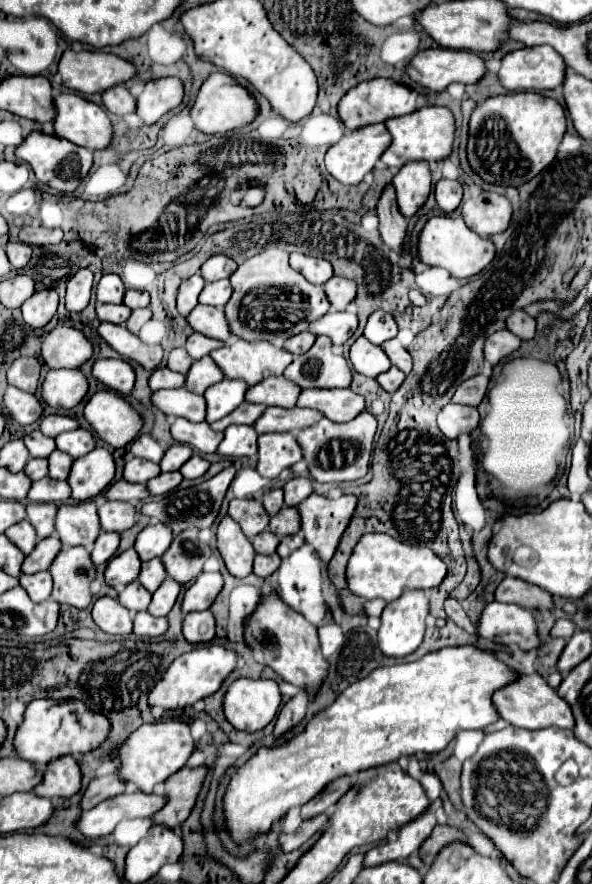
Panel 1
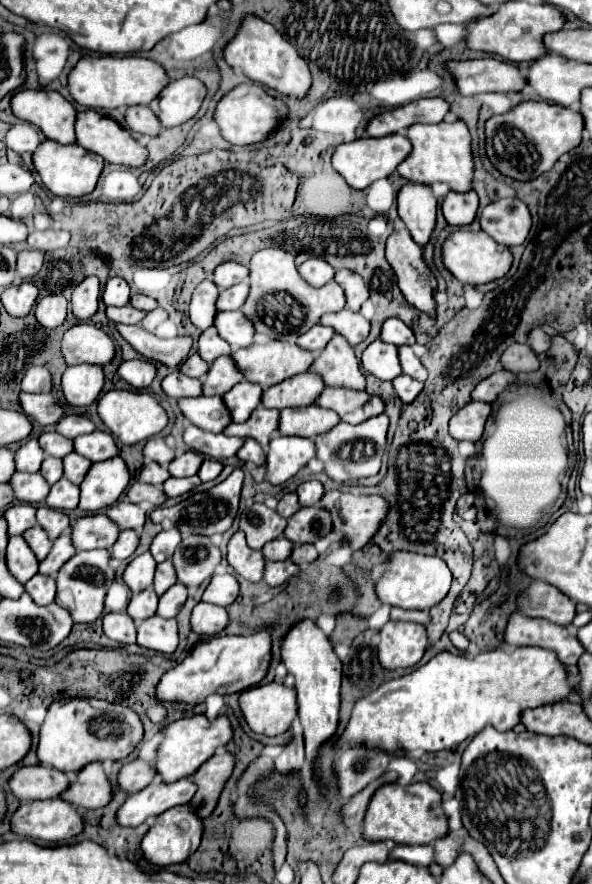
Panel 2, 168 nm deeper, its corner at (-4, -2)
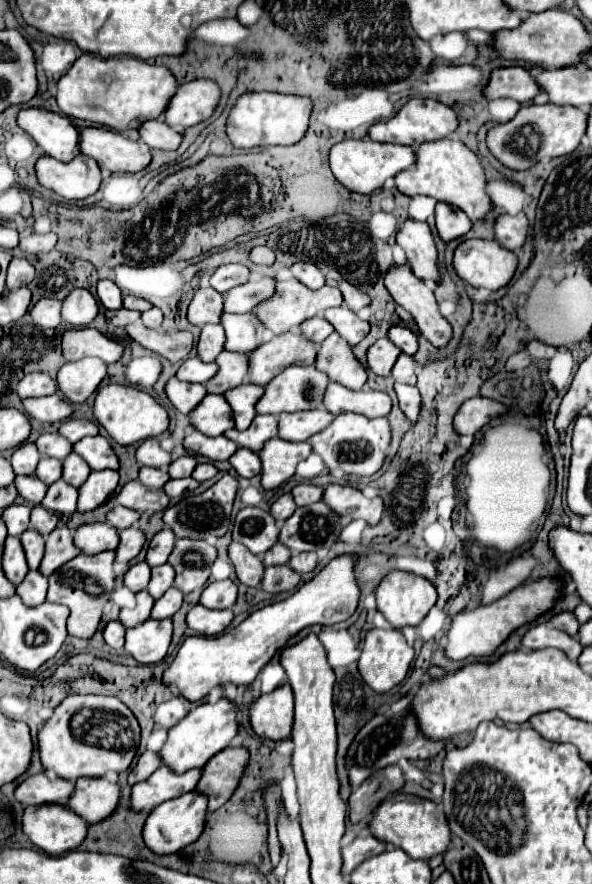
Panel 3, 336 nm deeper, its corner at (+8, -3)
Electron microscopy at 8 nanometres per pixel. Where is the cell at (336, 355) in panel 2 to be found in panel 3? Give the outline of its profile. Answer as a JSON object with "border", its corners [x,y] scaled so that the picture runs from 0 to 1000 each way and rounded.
{"border":[[[561,377],[554,383],[547,383],[530,413],[534,417],[547,420],[557,431],[568,431],[588,440],[608,442],[618,433],[615,415],[598,404],[591,390],[571,377]]]}

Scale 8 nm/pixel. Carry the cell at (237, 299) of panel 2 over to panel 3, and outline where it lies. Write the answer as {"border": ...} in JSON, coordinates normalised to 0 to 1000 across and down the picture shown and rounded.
{"border":[[[449,313],[443,318],[419,318],[405,325],[395,325],[378,334],[378,352],[382,354],[419,354],[439,340],[453,338],[463,331],[463,316]]]}

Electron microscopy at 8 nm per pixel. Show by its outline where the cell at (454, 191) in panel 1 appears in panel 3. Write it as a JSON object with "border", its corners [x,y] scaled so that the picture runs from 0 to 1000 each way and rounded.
{"border":[[[736,230],[736,259],[747,273],[764,273],[784,264],[791,264],[797,250],[784,239],[770,234],[757,234],[753,230]]]}

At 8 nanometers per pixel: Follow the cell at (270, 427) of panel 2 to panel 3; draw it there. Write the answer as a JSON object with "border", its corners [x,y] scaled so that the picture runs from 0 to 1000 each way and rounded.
{"border":[[[432,469],[416,488],[385,485],[378,492],[385,497],[392,497],[402,506],[416,506],[416,508],[436,512],[453,497],[466,494],[466,490],[470,490],[466,469]]]}

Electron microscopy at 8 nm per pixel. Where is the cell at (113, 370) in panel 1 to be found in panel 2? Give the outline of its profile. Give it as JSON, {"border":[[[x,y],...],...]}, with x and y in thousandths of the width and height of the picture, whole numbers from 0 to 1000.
{"border":[[[236,405],[236,407],[216,407],[216,410],[206,410],[203,416],[199,416],[199,423],[226,439],[233,441],[250,441],[257,430],[264,428],[264,412],[247,407],[247,405]]]}

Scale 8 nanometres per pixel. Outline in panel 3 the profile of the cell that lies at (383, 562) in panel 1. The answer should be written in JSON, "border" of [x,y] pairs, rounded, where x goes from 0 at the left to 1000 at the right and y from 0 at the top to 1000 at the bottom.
{"border":[[[659,646],[645,660],[635,664],[635,682],[639,691],[659,702],[666,712],[679,712],[686,707],[706,707],[736,682],[736,664],[713,650],[689,646]]]}

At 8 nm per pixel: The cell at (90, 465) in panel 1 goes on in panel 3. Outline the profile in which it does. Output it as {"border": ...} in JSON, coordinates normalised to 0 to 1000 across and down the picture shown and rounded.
{"border":[[[176,531],[176,533],[155,533],[149,542],[132,553],[132,571],[128,576],[135,580],[155,578],[179,569],[199,551],[199,533]]]}

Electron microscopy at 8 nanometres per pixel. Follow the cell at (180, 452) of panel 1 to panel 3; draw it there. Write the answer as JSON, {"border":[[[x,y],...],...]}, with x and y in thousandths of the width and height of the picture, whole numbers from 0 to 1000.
{"border":[[[321,515],[301,517],[297,521],[287,524],[287,528],[284,528],[284,537],[287,537],[287,540],[297,540],[297,542],[301,542],[301,540],[321,540],[331,526],[334,526],[331,517],[321,517]]]}

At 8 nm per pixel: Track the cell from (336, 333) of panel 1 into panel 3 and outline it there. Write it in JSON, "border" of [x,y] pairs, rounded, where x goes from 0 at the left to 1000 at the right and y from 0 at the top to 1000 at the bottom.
{"border":[[[568,347],[568,350],[547,352],[547,361],[554,361],[554,365],[561,365],[568,377],[574,377],[574,381],[584,383],[584,388],[595,390],[595,393],[605,390],[622,379],[622,374],[625,374],[622,363],[605,361],[584,347]]]}

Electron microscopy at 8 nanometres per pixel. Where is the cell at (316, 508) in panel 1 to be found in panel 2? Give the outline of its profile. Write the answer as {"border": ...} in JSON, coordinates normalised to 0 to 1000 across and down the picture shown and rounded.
{"border":[[[578,554],[551,557],[541,570],[571,581],[564,600],[578,602],[598,622],[608,622],[632,609],[659,577],[659,570],[645,561],[598,561]]]}

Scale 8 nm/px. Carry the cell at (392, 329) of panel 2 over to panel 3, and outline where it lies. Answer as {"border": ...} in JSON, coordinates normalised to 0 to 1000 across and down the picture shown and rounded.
{"border":[[[679,368],[659,370],[659,372],[655,372],[655,383],[659,383],[672,395],[679,395],[686,402],[699,402],[703,395],[706,395],[703,379],[699,379],[689,370],[679,370]]]}

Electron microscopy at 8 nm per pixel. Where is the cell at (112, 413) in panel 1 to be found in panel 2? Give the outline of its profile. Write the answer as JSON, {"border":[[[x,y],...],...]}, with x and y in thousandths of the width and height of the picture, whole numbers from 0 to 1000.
{"border":[[[226,441],[179,443],[166,455],[166,468],[169,468],[172,477],[186,484],[186,489],[209,502],[230,502],[230,500],[250,498],[260,491],[274,489],[284,480],[284,468],[270,459],[270,455],[247,443],[226,443]]]}

